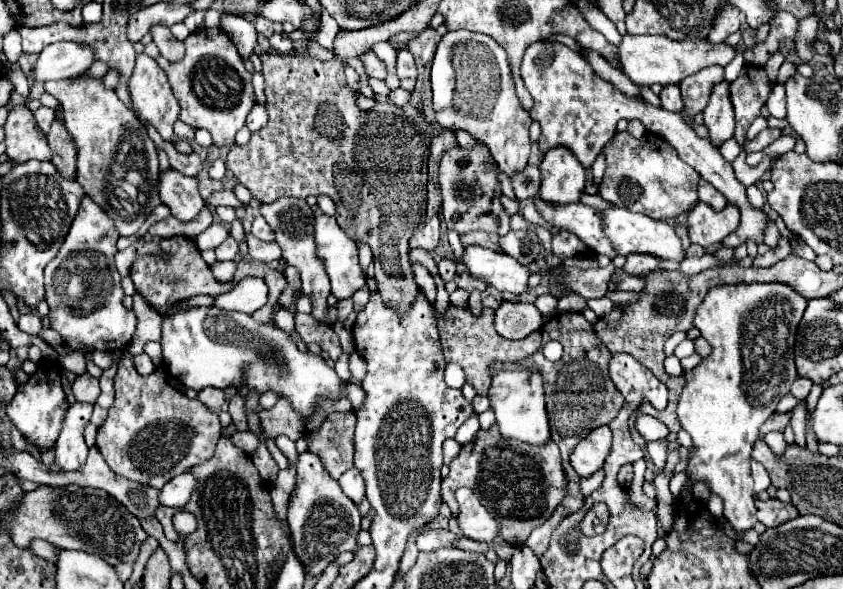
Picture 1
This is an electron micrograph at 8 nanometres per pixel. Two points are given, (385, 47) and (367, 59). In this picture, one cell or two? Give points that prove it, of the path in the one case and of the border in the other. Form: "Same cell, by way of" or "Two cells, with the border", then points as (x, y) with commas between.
Two cells, with the border (373, 51), (382, 59), (382, 62), (384, 62), (384, 64), (386, 65), (387, 75)

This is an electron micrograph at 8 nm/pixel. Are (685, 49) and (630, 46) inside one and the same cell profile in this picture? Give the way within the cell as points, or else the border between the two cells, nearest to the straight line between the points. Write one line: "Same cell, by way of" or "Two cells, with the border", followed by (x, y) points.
Same cell, by way of (658, 57)

